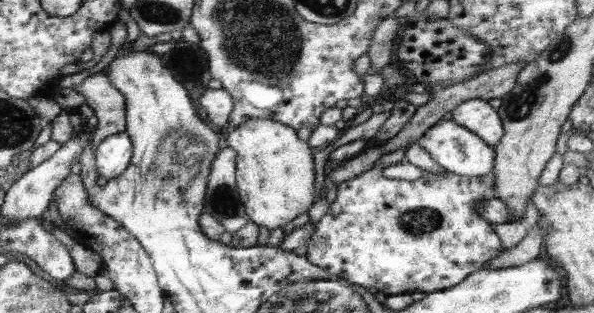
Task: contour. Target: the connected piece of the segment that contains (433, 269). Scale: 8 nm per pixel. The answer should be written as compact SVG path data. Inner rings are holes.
M374 167L374 169L354 177L354 179L342 181L342 183L337 185L337 188L338 191L334 203L330 205L326 215L314 226L314 233L310 236L310 241L307 243L306 257L319 268L329 271L328 273L334 273L334 276L345 278L346 281L350 281L350 284L358 285L361 289L374 287L375 290L377 289L378 292L383 292L385 295L411 295L418 290L424 294L443 291L454 288L454 285L461 284L472 273L484 268L490 260L498 257L504 251L501 239L490 228L490 222L478 214L478 203L487 203L490 199L496 199L497 183L492 172L487 176L463 177L454 173L446 173L446 171L439 176L422 171L419 179L416 179L416 181L401 181L384 177L382 169Z

